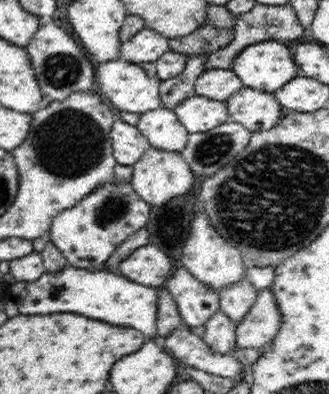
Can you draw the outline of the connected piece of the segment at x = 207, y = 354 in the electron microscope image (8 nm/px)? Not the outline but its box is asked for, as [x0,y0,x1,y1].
[164,322,242,377]

